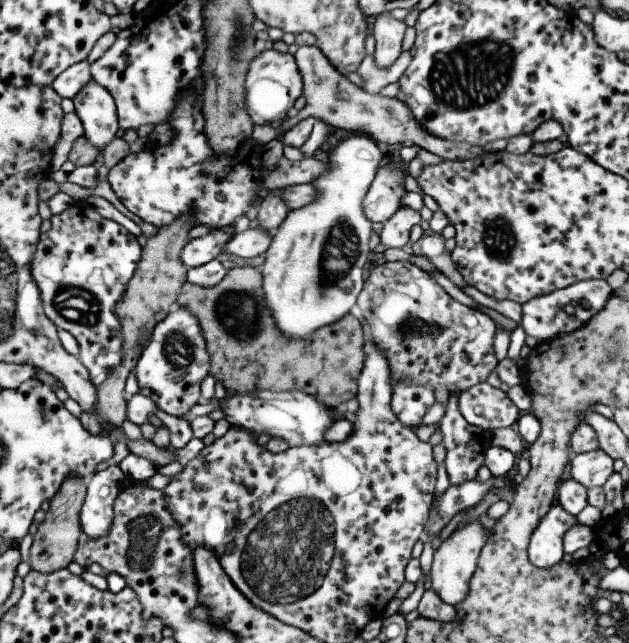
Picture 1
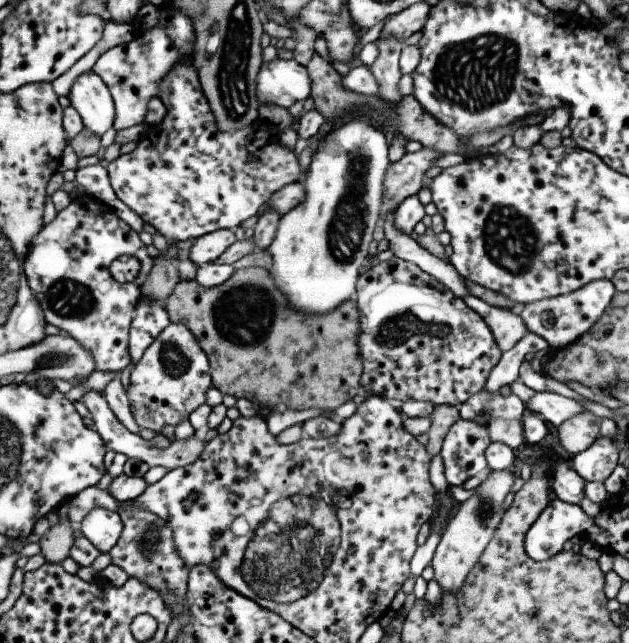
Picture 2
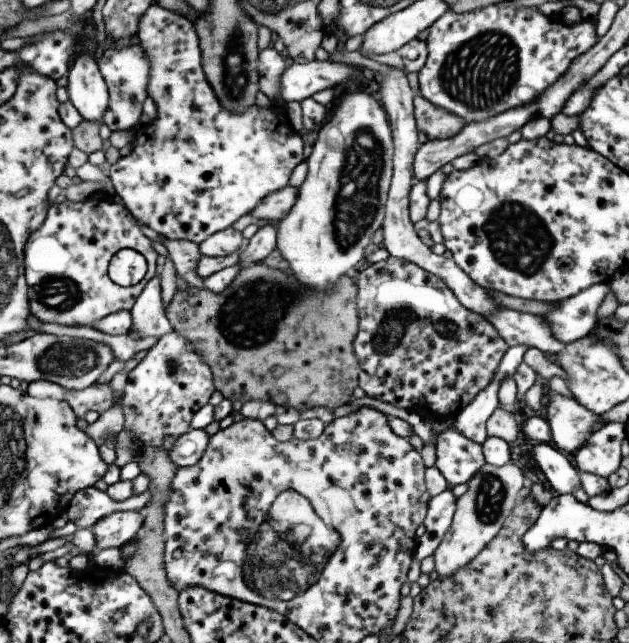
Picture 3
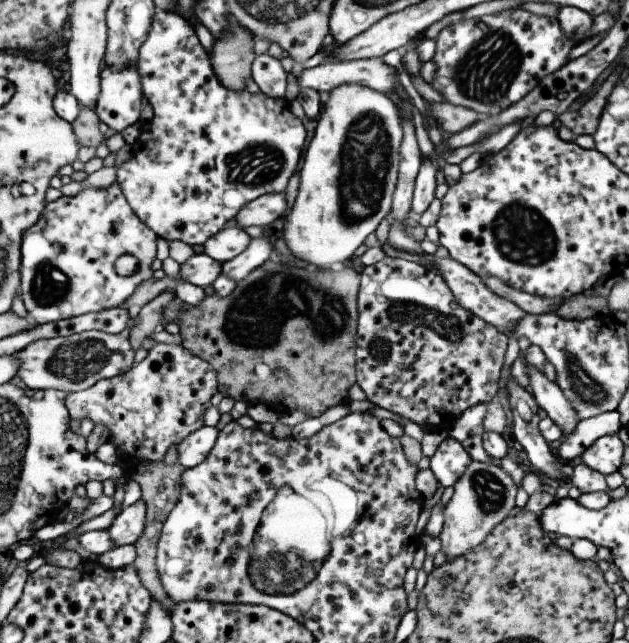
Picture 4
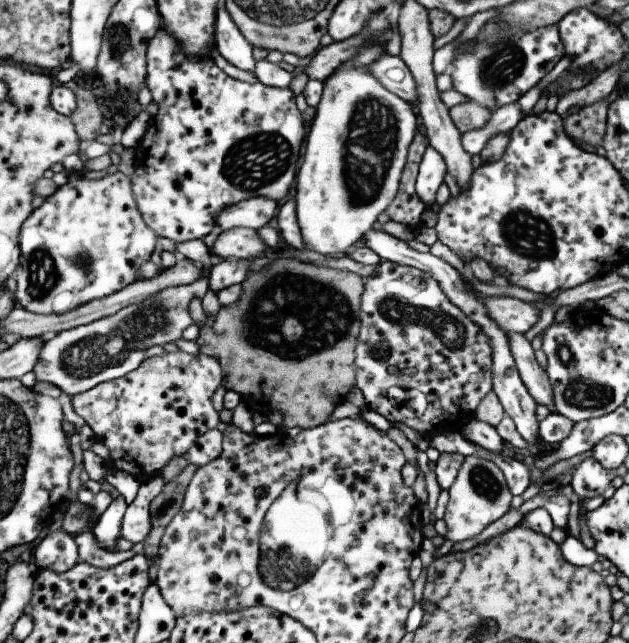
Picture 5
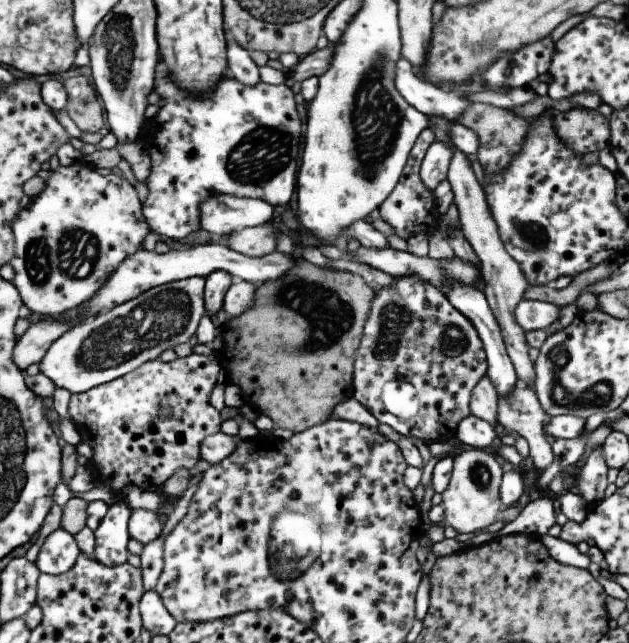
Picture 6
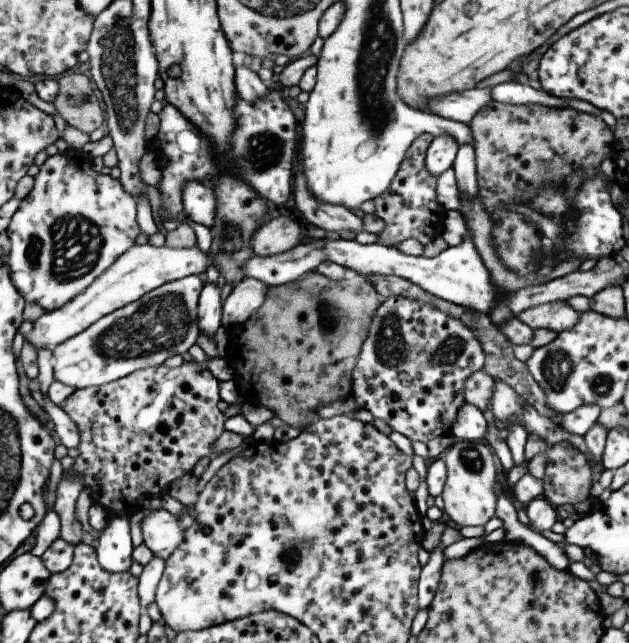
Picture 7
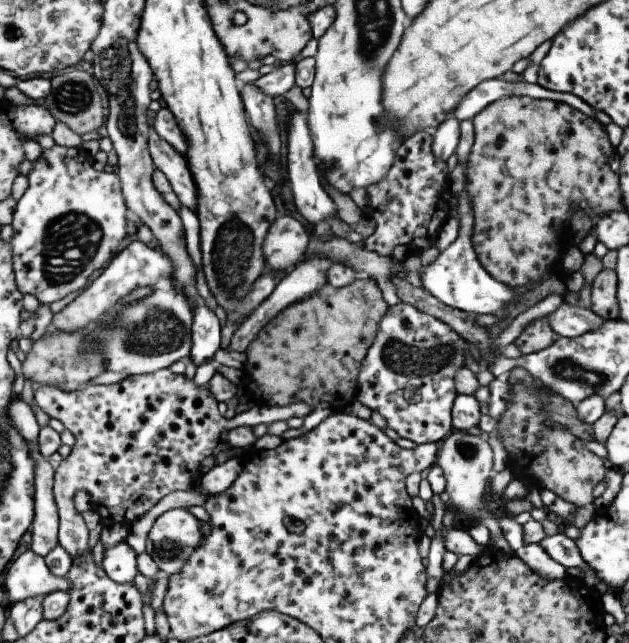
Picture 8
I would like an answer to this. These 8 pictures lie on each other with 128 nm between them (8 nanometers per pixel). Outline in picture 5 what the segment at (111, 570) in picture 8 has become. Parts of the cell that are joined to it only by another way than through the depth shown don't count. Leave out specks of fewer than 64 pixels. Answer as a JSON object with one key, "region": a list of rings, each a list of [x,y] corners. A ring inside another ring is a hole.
{"region":[[[121,495],[113,498],[111,504],[105,508],[105,512],[97,518],[97,522],[89,527],[99,548],[115,552],[113,546],[121,538],[119,530],[121,530],[121,519],[126,508],[127,504]]]}

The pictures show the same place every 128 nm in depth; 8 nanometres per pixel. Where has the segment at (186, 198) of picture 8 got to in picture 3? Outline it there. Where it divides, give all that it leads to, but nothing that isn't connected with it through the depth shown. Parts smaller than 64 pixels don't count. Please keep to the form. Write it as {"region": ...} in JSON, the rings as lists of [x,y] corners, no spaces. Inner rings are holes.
{"region":[[[287,185],[261,198],[249,214],[256,220],[281,220],[293,206],[296,196],[297,189]]]}

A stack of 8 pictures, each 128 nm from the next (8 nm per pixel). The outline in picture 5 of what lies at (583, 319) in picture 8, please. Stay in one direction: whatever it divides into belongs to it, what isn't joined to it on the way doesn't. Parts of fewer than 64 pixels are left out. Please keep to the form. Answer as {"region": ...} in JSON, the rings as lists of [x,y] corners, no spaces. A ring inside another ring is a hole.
{"region":[[[483,296],[481,302],[485,306],[487,316],[501,328],[506,336],[509,332],[524,334],[537,322],[540,310],[531,303],[511,297]]]}

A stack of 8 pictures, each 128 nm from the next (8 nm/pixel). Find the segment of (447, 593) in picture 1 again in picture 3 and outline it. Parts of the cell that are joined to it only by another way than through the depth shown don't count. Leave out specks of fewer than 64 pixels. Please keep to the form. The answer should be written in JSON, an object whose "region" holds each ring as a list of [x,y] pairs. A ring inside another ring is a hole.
{"region":[[[507,462],[501,467],[484,463],[483,467],[471,476],[466,483],[467,491],[456,498],[451,525],[432,555],[438,578],[449,579],[463,566],[471,563],[471,560],[495,537],[519,498],[518,492],[522,488],[522,481],[523,474],[516,462]]]}

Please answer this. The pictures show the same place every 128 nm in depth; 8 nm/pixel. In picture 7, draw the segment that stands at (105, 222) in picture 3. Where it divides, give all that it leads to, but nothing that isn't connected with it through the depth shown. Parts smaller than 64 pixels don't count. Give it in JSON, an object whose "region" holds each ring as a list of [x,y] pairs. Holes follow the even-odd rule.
{"region":[[[58,152],[46,158],[39,166],[37,174],[33,176],[33,186],[29,193],[19,200],[18,208],[11,216],[11,220],[5,230],[7,238],[10,242],[10,250],[7,254],[7,264],[10,270],[10,279],[13,288],[17,290],[19,296],[23,297],[24,302],[29,304],[37,304],[41,306],[45,312],[51,312],[57,308],[61,308],[63,304],[73,300],[79,292],[83,292],[86,286],[89,286],[101,272],[113,264],[117,256],[121,255],[125,250],[129,250],[131,245],[135,245],[135,237],[139,234],[139,226],[135,221],[135,201],[131,194],[127,194],[123,190],[119,179],[114,179],[110,175],[105,175],[90,168],[90,164],[83,162],[83,158],[67,158],[66,155]]]}

